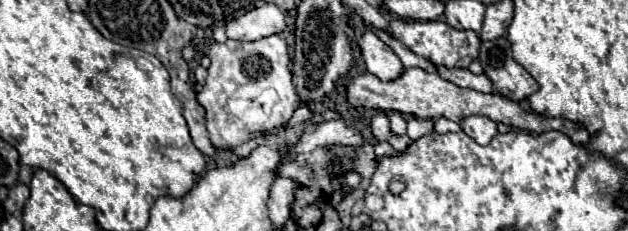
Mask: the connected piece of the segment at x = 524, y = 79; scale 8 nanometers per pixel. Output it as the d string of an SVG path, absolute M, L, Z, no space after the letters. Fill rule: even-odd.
M506 36L482 42L480 64L494 90L502 96L510 96L512 100L526 100L538 90L538 82L518 62L514 62Z

